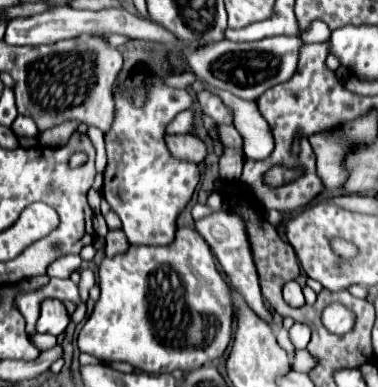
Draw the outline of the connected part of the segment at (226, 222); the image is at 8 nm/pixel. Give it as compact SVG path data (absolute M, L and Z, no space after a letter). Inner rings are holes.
M224 209L224 211L218 211L218 213L212 213L200 221L196 221L196 229L198 233L206 239L206 243L210 245L212 253L216 255L216 259L220 261L220 265L224 267L224 271L230 275L232 279L232 285L244 295L246 303L250 305L250 309L260 317L264 319L266 323L274 325L274 313L272 309L266 305L264 301L264 295L262 295L262 289L260 289L260 279L258 279L258 271L256 271L256 265L254 265L254 257L252 257L252 245L248 241L248 231L246 231L246 225L240 217L236 217L236 213Z

